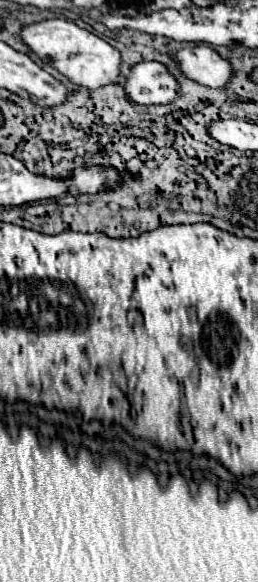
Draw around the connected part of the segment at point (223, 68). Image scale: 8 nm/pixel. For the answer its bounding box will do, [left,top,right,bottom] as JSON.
[170,46,232,88]

